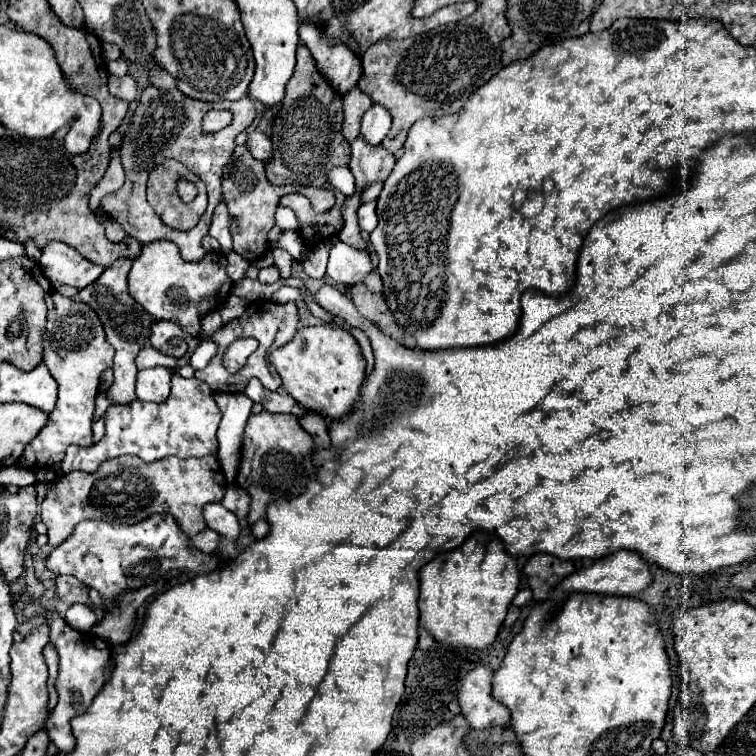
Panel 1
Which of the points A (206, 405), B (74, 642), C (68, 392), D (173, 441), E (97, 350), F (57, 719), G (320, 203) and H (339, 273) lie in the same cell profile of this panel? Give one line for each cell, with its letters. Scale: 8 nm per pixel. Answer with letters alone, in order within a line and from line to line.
A D
B F
C E
G
H

